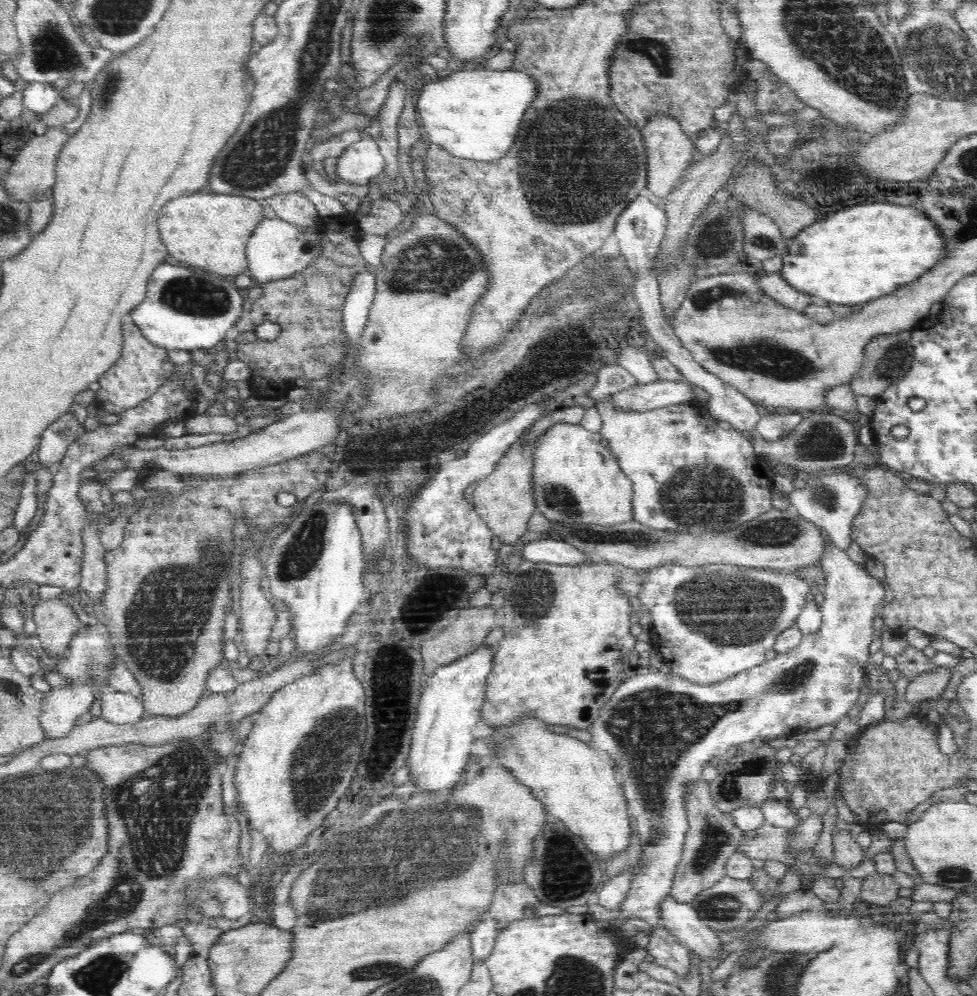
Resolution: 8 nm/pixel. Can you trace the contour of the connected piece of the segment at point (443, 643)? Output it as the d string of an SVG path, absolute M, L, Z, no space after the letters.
M490 607L466 608L466 610L460 610L458 618L450 623L450 626L444 628L434 638L422 642L420 652L424 658L424 670L426 670L428 677L432 677L439 667L448 666L448 664L456 662L455 660L461 656L469 655L474 650L478 650L486 641L488 634L495 628L496 618L498 618L498 612Z

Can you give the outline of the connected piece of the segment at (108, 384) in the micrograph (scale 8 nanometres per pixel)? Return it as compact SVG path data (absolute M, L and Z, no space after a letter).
M126 319L122 327L123 351L120 358L97 380L100 388L95 392L95 403L109 412L109 419L149 400L161 384L172 379L172 373L176 370L176 365L169 361L167 349L152 344L136 323Z

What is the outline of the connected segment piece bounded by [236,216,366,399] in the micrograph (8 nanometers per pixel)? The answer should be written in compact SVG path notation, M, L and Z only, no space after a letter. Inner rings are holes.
M352 216L334 218L322 224L324 232L320 236L321 256L314 260L308 269L294 276L260 284L262 296L252 304L252 312L244 314L236 324L236 330L240 332L240 350L236 358L250 366L250 386L260 392L260 398L278 398L278 392L284 392L284 388L290 388L290 384L294 382L294 378L288 376L300 376L308 380L321 379L330 372L330 368L326 366L334 366L346 356L346 352L338 352L344 350L345 344L348 344L343 328L344 303L355 282L356 274L366 268L366 262L362 260L362 256L358 256L358 238L361 238L362 234L358 234ZM266 320L282 328L282 334L272 340L282 344L268 344L266 340L256 336L254 328Z

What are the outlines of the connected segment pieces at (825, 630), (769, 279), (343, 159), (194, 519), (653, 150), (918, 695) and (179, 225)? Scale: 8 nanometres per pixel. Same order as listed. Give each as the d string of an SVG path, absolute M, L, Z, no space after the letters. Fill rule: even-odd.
M821 528L818 529L820 529L820 532L824 535L824 539L826 539L826 552L824 552L824 556L822 556L818 564L818 566L820 566L823 570L825 580L823 591L824 602L821 608L822 624L818 633L809 633L808 635L804 635L799 644L790 649L789 652L776 655L773 659L769 661L766 660L761 666L744 670L743 672L736 674L736 676L732 676L732 678L722 680L722 682L718 684L693 684L674 673L667 674L655 671L640 671L631 678L628 678L628 680L626 680L623 684L620 684L619 688L616 688L616 690L612 693L611 699L599 710L598 718L589 728L590 734L592 734L592 749L608 755L608 758L613 762L615 774L618 776L618 781L621 785L621 789L623 790L623 795L627 800L629 815L633 816L633 819L635 820L635 831L637 832L638 842L641 846L641 851L643 852L641 858L641 860L643 860L641 862L641 871L633 878L634 880L632 880L630 891L625 895L624 900L622 900L622 904L620 904L620 908L618 908L619 914L621 915L617 922L623 924L626 921L630 921L632 918L641 918L642 920L645 920L651 926L651 929L649 930L649 943L647 945L648 954L652 956L652 960L660 966L664 966L664 968L670 968L670 970L672 970L679 979L682 978L682 980L684 980L684 978L688 978L688 972L690 972L690 968L692 968L692 964L690 963L690 951L678 942L671 932L662 925L662 923L660 923L660 906L662 906L662 902L664 902L666 898L670 898L671 896L674 874L676 874L676 868L678 868L678 862L680 862L682 850L684 850L684 838L686 838L686 832L688 832L688 815L686 815L686 797L684 796L688 794L688 786L690 786L690 784L694 784L694 780L702 779L702 772L704 772L704 768L706 768L706 765L704 764L711 762L712 758L721 758L723 760L728 759L733 753L740 752L741 746L746 743L757 743L759 740L760 744L764 744L769 740L776 738L794 738L798 733L808 732L808 730L816 730L816 728L820 728L820 726L824 726L825 724L834 725L840 719L847 716L848 710L856 707L858 696L860 696L860 692L862 692L862 688L865 687L866 683L870 683L870 687L873 689L874 695L882 693L884 698L886 696L893 696L895 698L895 696L898 695L896 683L892 683L892 681L890 681L888 671L886 671L882 666L878 666L877 668L871 667L866 670L867 660L870 660L869 646L874 640L874 618L876 618L876 616L880 616L880 606L884 604L888 597L884 586L880 580L876 579L866 571L864 565L856 564L856 562L853 562L846 554L845 550L834 546L825 530L821 530Z
M768 273L760 276L757 281L760 289L770 298L780 302L782 306L792 308L792 310L800 310L802 312L810 302L815 301L810 298L810 295L792 290L792 286L788 286L788 282L784 280L780 273Z
M364 136L360 142L353 143L349 146L342 155L338 158L335 174L337 174L338 181L330 180L333 184L340 182L356 184L360 186L368 185L369 181L375 176L378 176L385 168L385 160L379 148L370 136Z
M308 454L300 458L299 455L286 462L246 470L238 480L222 478L222 482L212 482L209 478L184 478L188 484L184 494L166 494L167 490L164 489L150 489L160 491L166 498L166 506L156 508L149 498L142 499L140 512L129 514L120 546L108 550L104 555L108 588L91 615L94 621L100 621L107 629L116 655L139 683L146 716L172 718L192 710L204 696L208 676L216 670L214 666L222 660L222 654L218 652L222 652L222 638L225 638L224 614L234 603L230 598L230 580L226 580L228 566L230 556L234 556L234 552L240 554L240 546L234 548L234 534L228 532L232 530L232 524L246 518L264 532L298 510L300 504L306 502L304 498L318 490L326 478L326 456ZM280 492L298 496L298 502L288 508L280 506L276 499Z
M656 114L642 128L641 136L647 153L647 194L653 197L668 198L678 186L683 170L687 170L698 156L695 143L682 131L681 125L670 115Z
M933 667L923 675L913 679L903 693L910 705L917 705L921 701L941 695L951 679L950 667Z
M201 190L170 200L160 210L159 218L157 227L160 228L158 231L162 234L162 243L168 248L170 256L174 256L178 262L206 268L206 270L210 270L219 276L236 276L236 274L240 274L238 278L243 278L242 272L246 272L246 268L248 268L246 266L248 238L253 229L260 224L260 220L265 217L263 202L240 196L214 194L210 190Z

